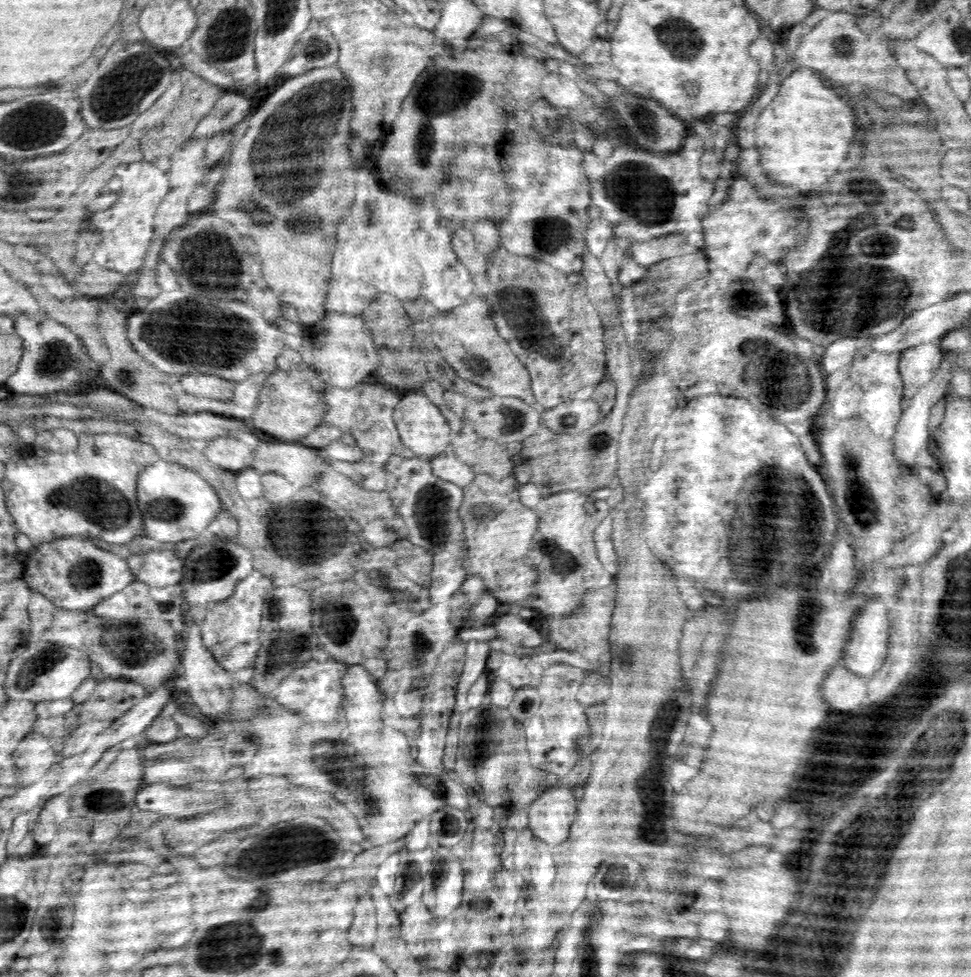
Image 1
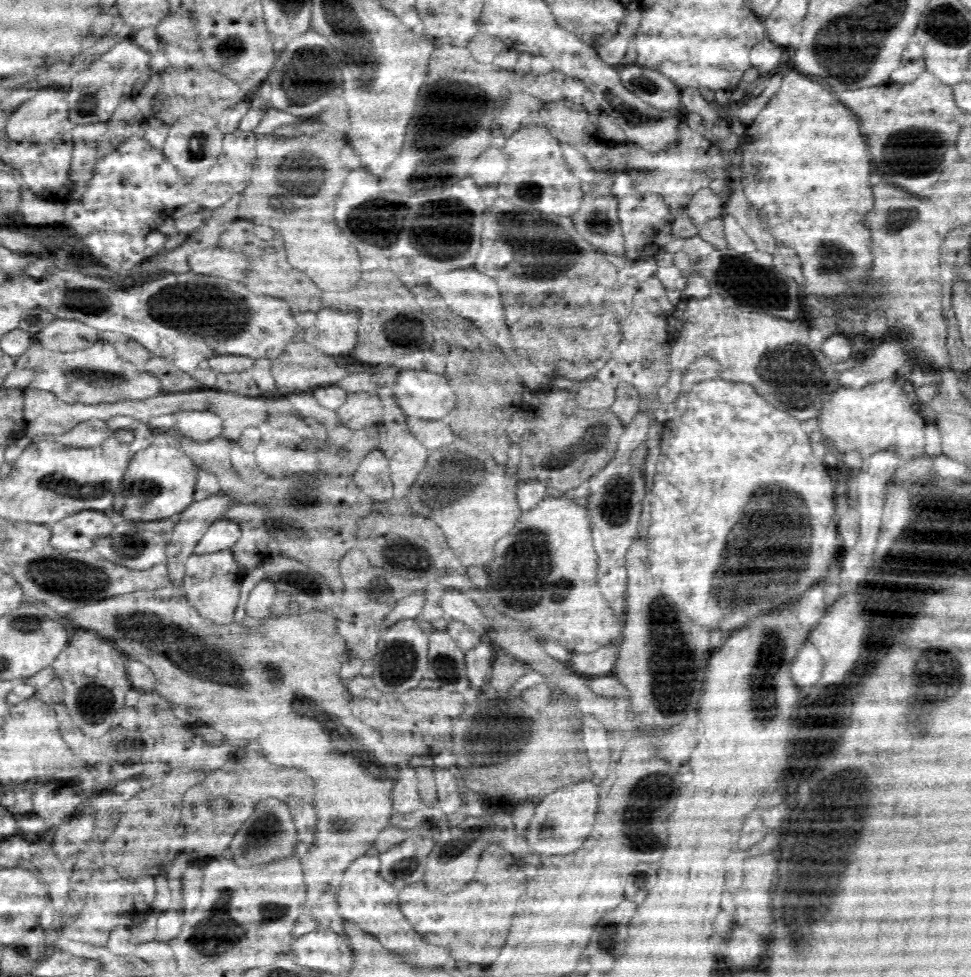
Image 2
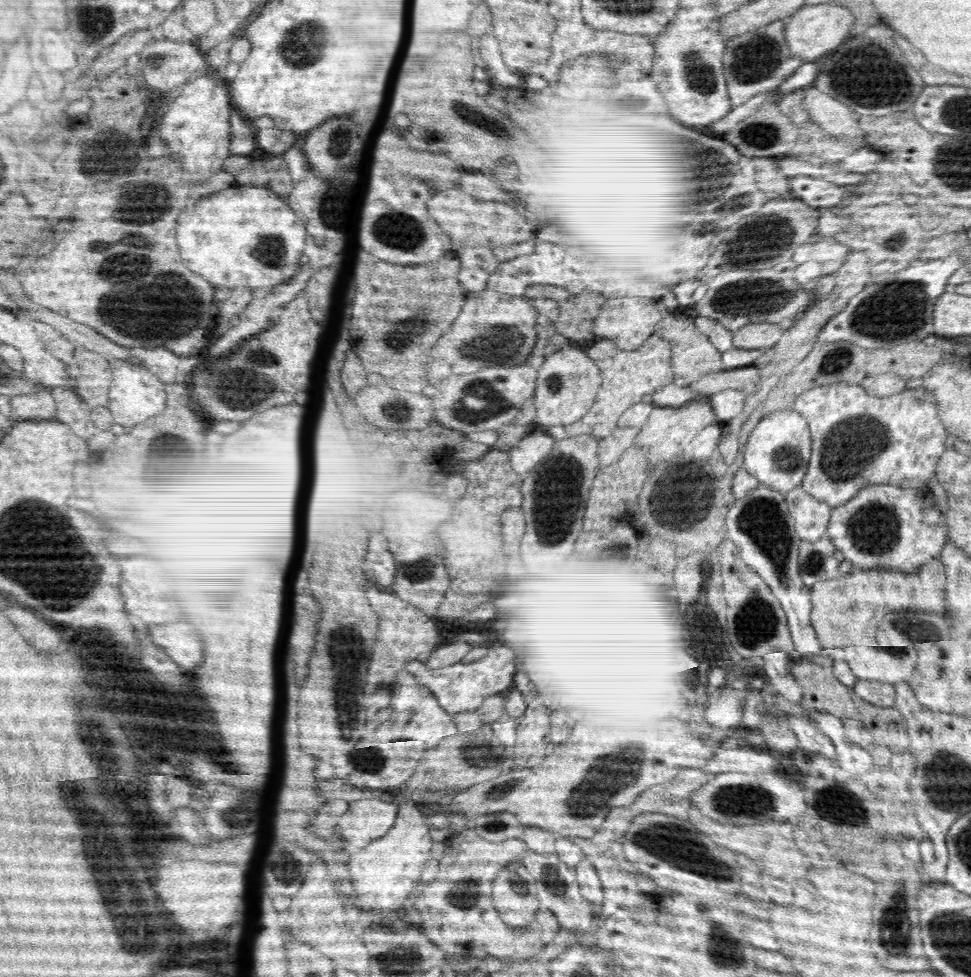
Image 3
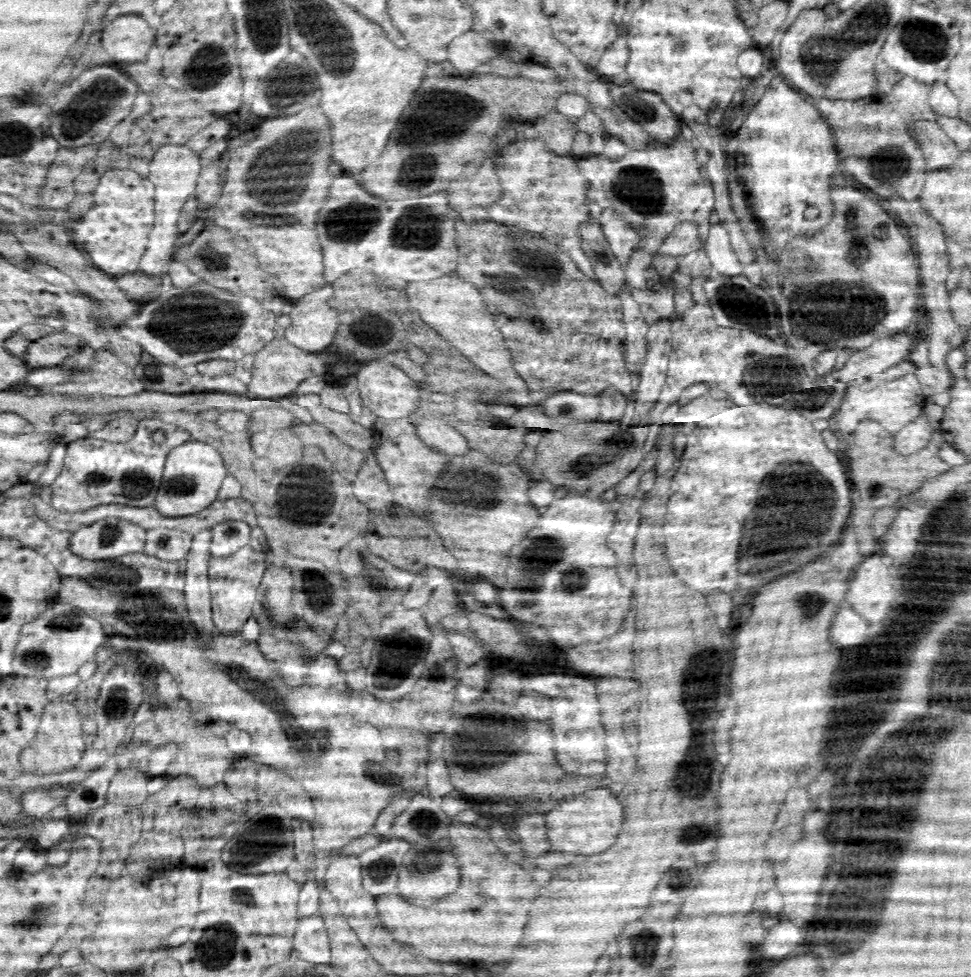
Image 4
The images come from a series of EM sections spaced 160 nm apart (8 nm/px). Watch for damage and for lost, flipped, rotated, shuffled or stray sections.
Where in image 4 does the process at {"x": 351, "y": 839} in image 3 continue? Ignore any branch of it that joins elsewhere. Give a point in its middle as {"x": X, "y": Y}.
{"x": 584, "y": 825}

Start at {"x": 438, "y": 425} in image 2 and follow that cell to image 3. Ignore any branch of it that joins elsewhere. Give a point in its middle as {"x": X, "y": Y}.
{"x": 526, "y": 455}

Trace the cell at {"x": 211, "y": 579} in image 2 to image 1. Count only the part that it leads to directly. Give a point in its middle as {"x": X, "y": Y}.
{"x": 230, "y": 626}

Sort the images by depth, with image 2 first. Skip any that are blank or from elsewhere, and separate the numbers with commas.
2, 4, 1, 3

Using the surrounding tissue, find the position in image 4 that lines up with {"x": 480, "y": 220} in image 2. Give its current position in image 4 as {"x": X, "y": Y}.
{"x": 461, "y": 224}

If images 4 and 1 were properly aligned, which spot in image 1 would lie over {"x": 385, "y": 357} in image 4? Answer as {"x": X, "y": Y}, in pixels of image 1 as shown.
{"x": 414, "y": 397}

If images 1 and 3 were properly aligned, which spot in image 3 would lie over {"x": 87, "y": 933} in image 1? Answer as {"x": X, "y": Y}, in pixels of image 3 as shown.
{"x": 863, "y": 946}

